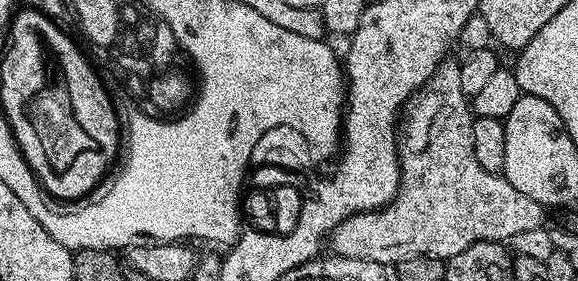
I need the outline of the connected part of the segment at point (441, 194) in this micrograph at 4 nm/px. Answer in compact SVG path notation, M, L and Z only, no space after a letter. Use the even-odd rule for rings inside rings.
M448 57L439 68L417 89L403 108L399 132L399 188L389 203L378 211L362 211L360 215L341 221L329 236L329 247L335 255L346 259L373 261L384 265L398 265L406 259L431 255L444 261L478 243L503 243L525 233L525 229L544 226L543 204L525 197L513 189L503 175L494 175L477 162L473 153L473 125L475 119L469 97L461 89L461 69L454 58Z

